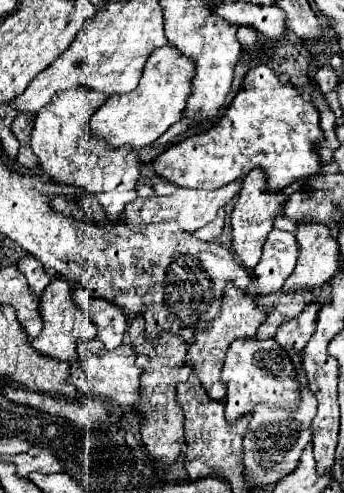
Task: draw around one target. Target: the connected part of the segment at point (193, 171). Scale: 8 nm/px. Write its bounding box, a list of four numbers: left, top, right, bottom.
[153,65,321,189]

